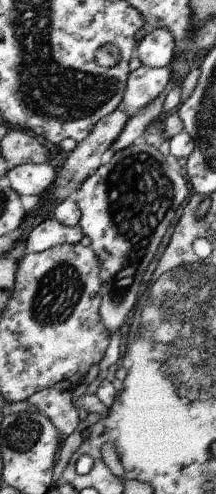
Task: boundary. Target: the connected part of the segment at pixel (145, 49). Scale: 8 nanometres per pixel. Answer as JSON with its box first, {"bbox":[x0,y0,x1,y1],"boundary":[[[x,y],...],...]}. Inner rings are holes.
{"bbox":[137,29,175,68],"boundary":[[[149,29],[137,47],[137,57],[143,66],[161,68],[169,66],[175,55],[175,37],[169,29]]]}

